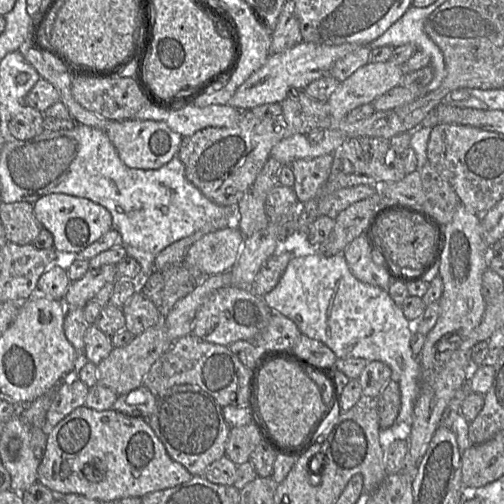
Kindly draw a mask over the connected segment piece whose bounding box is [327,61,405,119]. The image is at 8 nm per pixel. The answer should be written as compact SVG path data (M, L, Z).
M390 61L367 63L342 81L327 103L335 119L343 119L355 108L371 104L392 88L400 85L405 73Z

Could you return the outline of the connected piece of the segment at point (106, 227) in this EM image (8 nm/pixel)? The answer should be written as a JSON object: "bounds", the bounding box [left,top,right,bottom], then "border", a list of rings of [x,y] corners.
{"bounds":[33,193,112,256],"border":[[[53,193],[40,198],[33,207],[41,226],[53,235],[53,248],[62,255],[74,256],[80,253],[112,229],[110,212],[86,198]]]}

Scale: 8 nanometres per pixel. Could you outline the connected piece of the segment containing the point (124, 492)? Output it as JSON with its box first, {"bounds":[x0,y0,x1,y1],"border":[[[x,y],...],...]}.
{"bounds":[38,405,192,501],"border":[[[85,405],[76,408],[53,428],[48,428],[46,449],[38,467],[38,482],[58,497],[79,494],[99,501],[143,497],[146,494],[187,482],[192,476],[182,464],[169,456],[163,443],[145,419],[129,416],[113,409],[97,411]]]}

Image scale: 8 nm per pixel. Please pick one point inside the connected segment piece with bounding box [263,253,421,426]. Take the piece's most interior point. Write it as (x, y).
(319, 293)

